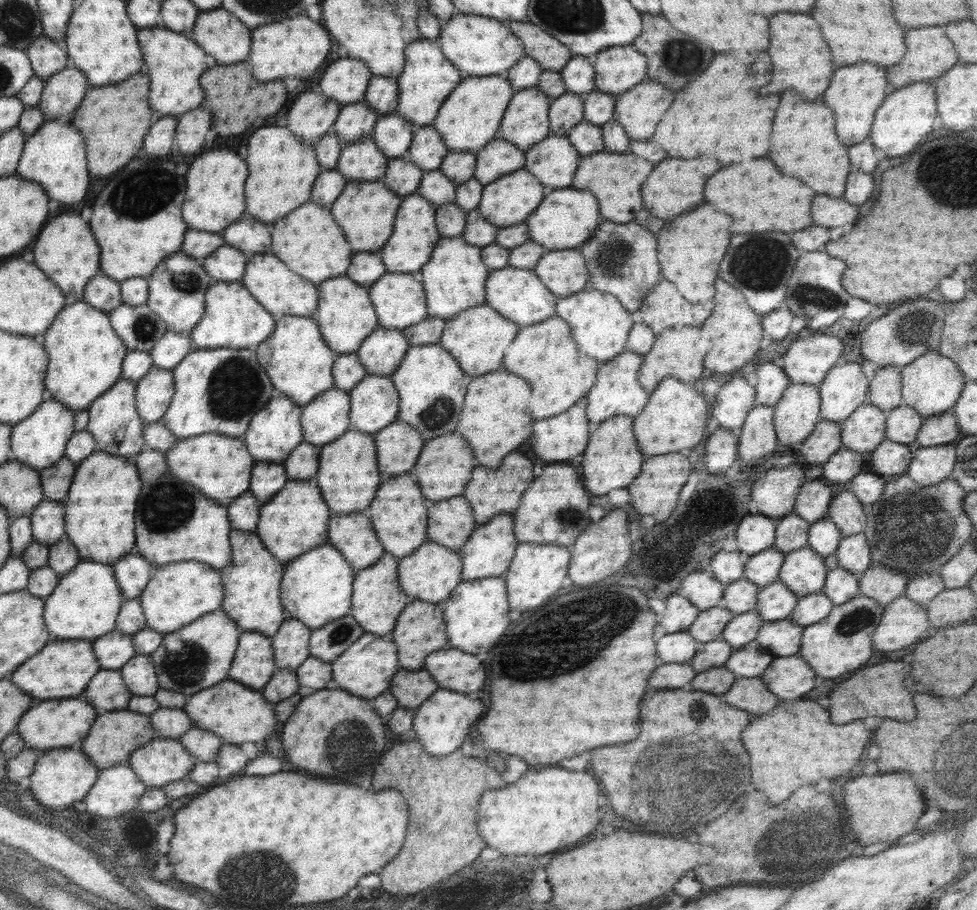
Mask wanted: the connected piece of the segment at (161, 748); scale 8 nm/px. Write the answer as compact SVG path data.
M152 739L129 756L130 768L149 787L182 780L194 768L195 758L177 739Z

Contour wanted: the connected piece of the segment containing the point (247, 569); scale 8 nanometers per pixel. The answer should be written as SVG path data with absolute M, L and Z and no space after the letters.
M231 529L229 537L232 556L229 565L220 569L224 585L221 609L245 632L271 637L286 619L280 600L285 565L264 546L254 532Z

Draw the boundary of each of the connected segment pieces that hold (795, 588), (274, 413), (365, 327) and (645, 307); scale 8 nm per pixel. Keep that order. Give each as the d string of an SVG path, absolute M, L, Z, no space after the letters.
M808 546L793 550L785 555L779 580L799 598L820 593L827 575L824 561Z
M277 394L268 401L264 409L261 409L252 418L252 422L241 438L256 463L276 463L280 465L288 458L293 448L304 442L303 428L300 422L301 413L302 406L297 405L286 395Z
M345 274L317 285L318 308L312 318L318 323L328 348L339 355L356 353L364 339L379 327L379 320L365 285L358 284Z
M662 278L646 293L639 310L642 323L657 335L672 327L700 327L714 304L688 302L672 282Z

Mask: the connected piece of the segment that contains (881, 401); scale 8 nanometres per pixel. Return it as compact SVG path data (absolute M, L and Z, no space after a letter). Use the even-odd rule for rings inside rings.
M892 367L876 370L874 378L869 382L868 404L876 405L883 411L891 411L902 404L901 372Z

